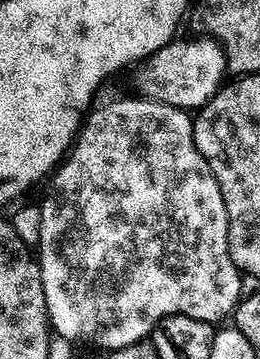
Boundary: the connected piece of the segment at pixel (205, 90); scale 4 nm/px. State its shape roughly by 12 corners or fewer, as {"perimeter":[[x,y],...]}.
{"perimeter":[[175,38],[137,64],[143,99],[201,109],[223,86],[214,39]]}

